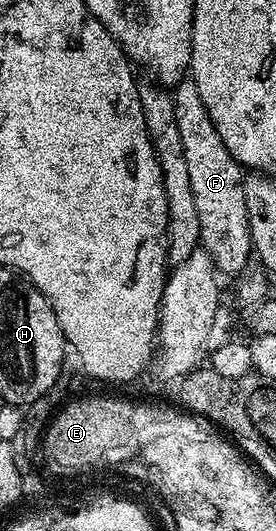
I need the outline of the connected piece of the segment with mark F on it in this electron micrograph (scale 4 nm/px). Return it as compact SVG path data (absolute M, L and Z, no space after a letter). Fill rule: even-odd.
M183 79L173 86L176 128L180 130L180 143L184 143L184 164L188 167L188 180L192 187L192 200L200 221L201 248L214 261L215 270L238 273L252 261L248 210L245 207L244 170L234 156L224 147L212 123L193 79Z

